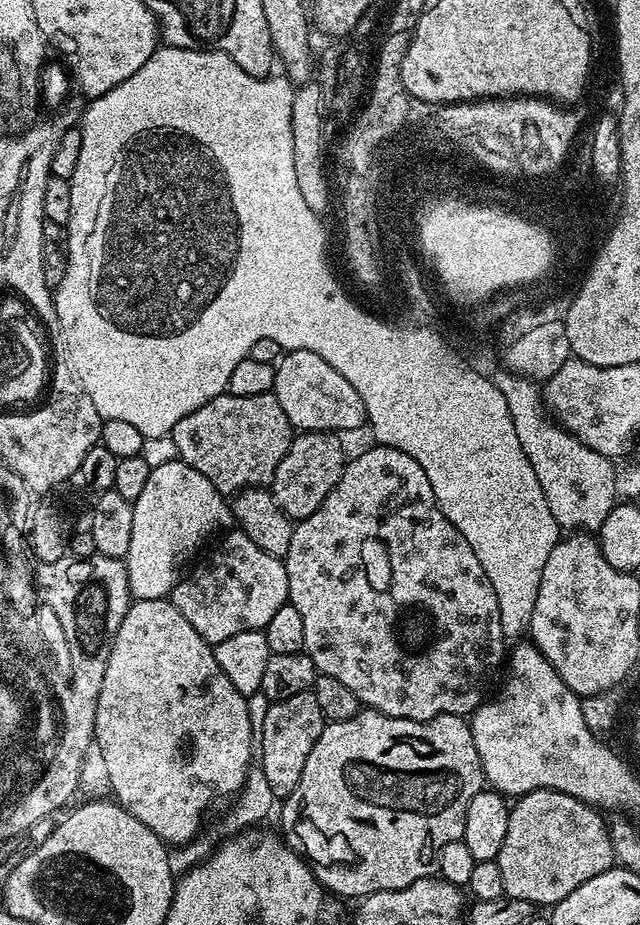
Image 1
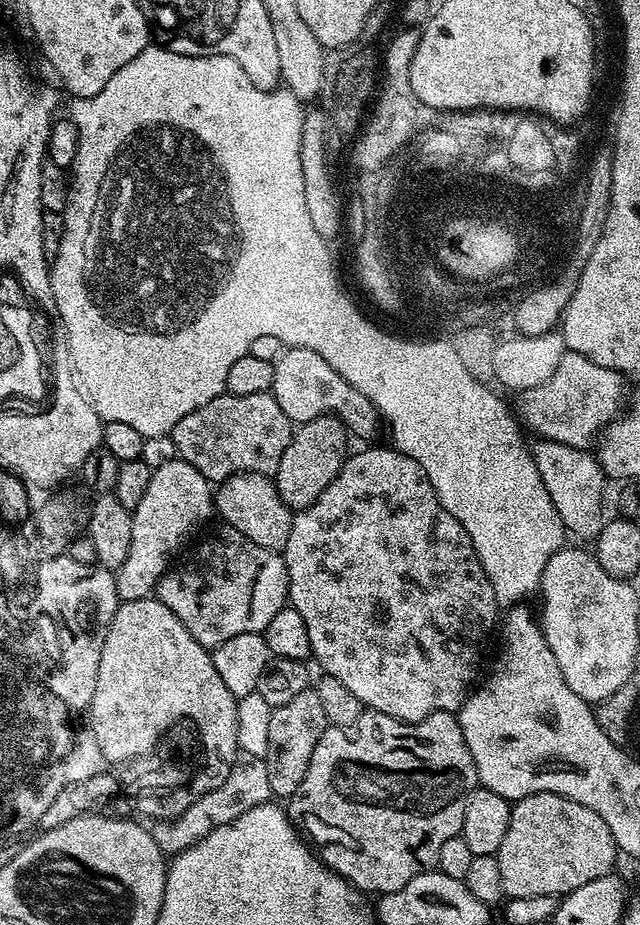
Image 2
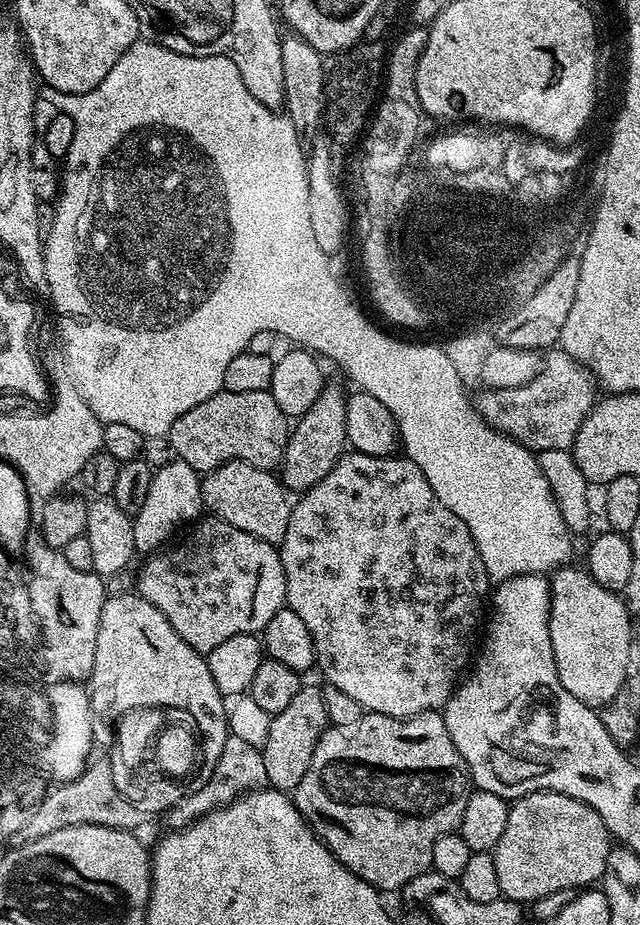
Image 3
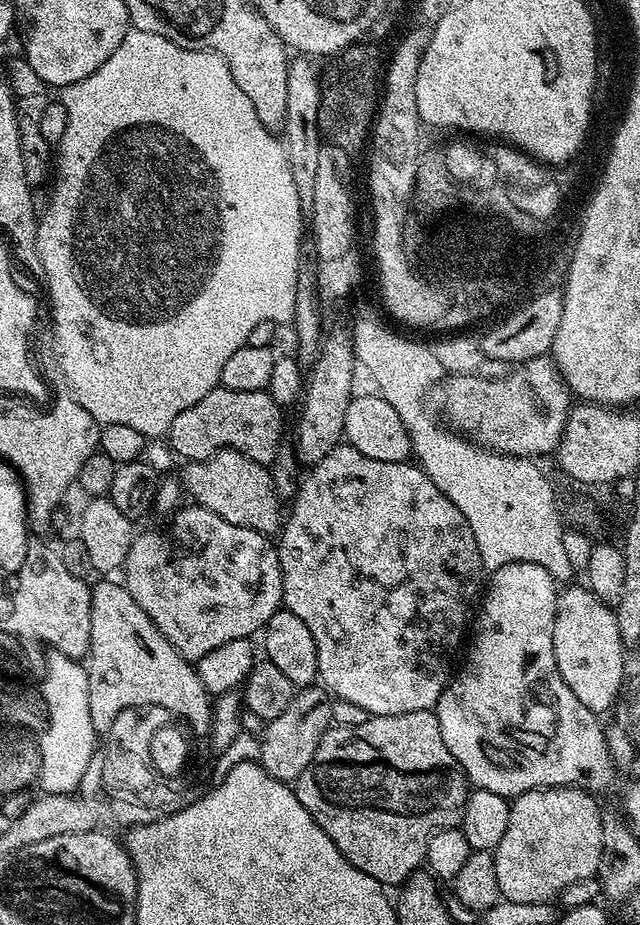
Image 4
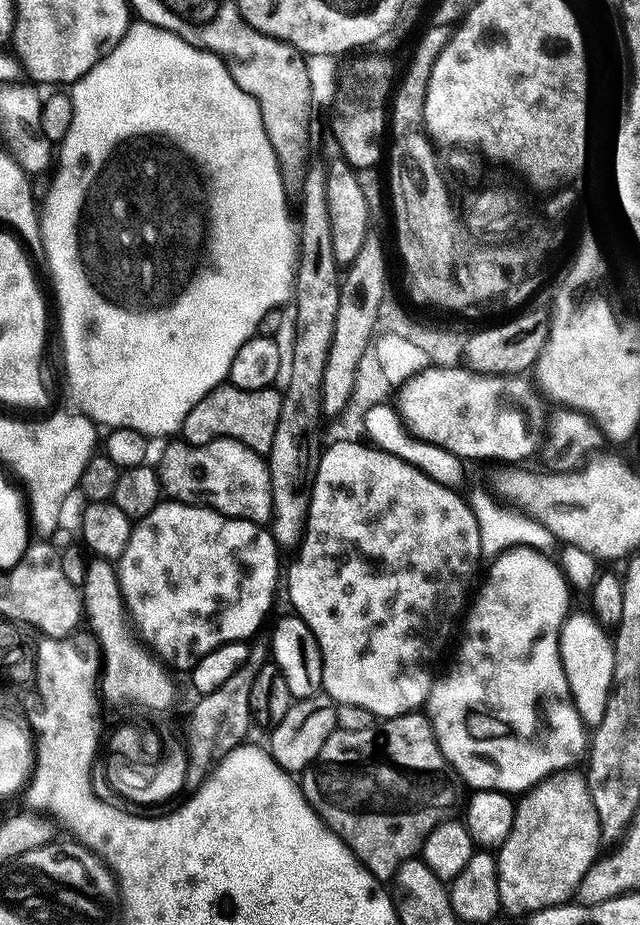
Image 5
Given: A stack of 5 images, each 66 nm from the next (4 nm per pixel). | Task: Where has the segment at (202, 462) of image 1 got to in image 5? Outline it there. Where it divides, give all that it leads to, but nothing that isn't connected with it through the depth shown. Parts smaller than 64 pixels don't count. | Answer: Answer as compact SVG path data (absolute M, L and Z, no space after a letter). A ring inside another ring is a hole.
M225 382L220 387L210 390L190 414L186 414L182 429L182 438L187 444L209 444L225 436L246 445L250 450L267 454L274 442L274 430L278 430L280 418L280 401L282 399L275 387L262 389L240 389L231 382Z

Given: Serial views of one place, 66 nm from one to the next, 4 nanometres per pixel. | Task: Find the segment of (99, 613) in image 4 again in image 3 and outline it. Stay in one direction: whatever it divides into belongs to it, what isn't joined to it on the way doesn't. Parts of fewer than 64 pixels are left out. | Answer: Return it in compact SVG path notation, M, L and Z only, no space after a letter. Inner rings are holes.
M132 592L109 595L102 606L94 670L86 681L93 741L97 745L111 745L114 725L124 718L119 716L135 708L181 708L196 719L197 726L210 739L223 741L229 735L229 709L226 697L214 684L205 653L182 642L178 630L166 622L166 614L146 602L144 596Z

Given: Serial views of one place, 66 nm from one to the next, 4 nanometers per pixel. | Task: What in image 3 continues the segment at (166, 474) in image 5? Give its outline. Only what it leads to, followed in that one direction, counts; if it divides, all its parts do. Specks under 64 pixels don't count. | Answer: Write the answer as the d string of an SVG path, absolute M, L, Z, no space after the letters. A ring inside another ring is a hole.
M231 460L218 466L203 477L201 498L203 507L217 520L224 520L230 526L238 526L238 530L246 530L246 534L254 534L254 538L262 538L262 542L279 545L286 538L286 526L290 526L290 514L293 501L288 500L289 493L284 485L269 469L259 468L245 460Z

